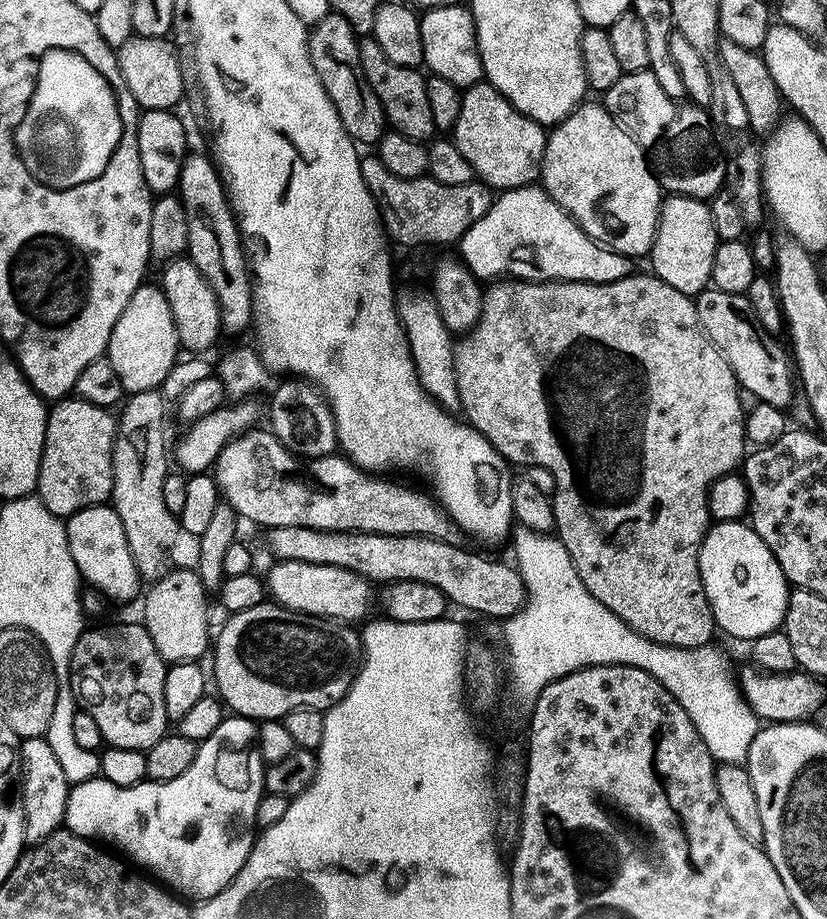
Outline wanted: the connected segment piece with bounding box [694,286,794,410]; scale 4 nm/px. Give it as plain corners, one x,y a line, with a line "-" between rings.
709,286
695,296
694,303
704,333
711,338
732,367
736,383
741,389
754,394
759,402
787,409
794,400
794,395
792,396
794,364
790,359
789,349
787,347
784,349
779,344
781,341
771,336
758,322
747,295
727,293
726,290

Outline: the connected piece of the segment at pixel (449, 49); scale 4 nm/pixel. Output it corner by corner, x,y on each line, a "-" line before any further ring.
453,2
450,6
429,8
420,16
420,29
424,64
431,75
446,78
446,82
454,82
462,90
481,83
484,67
476,45
476,23
471,7
463,8
460,2

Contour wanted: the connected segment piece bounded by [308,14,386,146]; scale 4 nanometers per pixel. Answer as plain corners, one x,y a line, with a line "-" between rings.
329,14
315,25
308,41
310,58
314,62
314,70
334,106
338,110
338,118
342,118
342,126
346,134
356,141
357,145
379,145
386,131
384,111
370,86
366,82
364,72
360,68
360,49
357,44
357,33
344,18

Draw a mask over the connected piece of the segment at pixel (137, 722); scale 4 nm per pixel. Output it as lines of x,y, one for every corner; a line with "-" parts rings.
143,623
89,627
70,655
69,682
79,711
98,722
105,745
146,753
170,728
164,693
168,669

